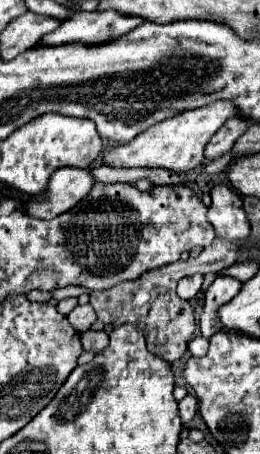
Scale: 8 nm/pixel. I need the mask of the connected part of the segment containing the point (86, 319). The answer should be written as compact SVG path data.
M77 305L77 307L69 313L67 319L69 319L69 323L71 323L79 333L83 333L83 331L91 329L91 325L93 325L95 319L97 319L97 315L95 315L95 311L93 311L91 305Z

